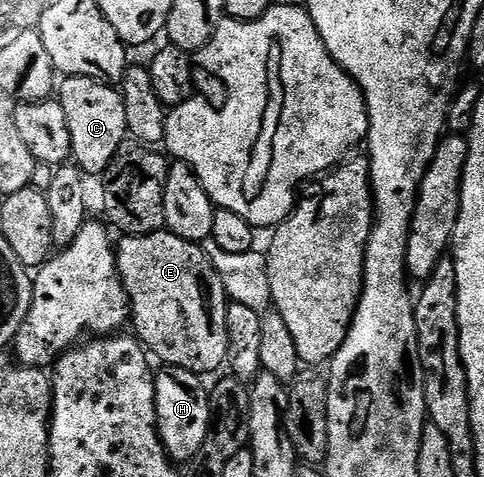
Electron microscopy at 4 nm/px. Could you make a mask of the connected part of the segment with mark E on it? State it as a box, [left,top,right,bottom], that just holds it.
[115,230,229,374]

